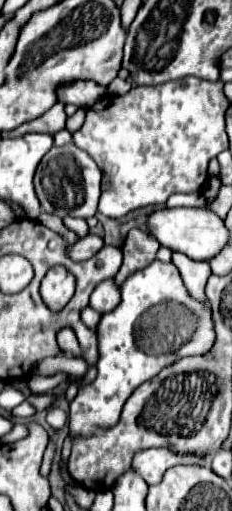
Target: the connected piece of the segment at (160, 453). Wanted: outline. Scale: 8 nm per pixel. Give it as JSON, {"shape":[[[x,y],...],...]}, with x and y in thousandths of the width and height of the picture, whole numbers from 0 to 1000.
{"shape":[[[634,877],[582,888],[573,896],[573,924],[591,924],[642,951],[685,947],[711,920],[763,908],[866,908],[849,892],[772,892],[720,877]]]}

